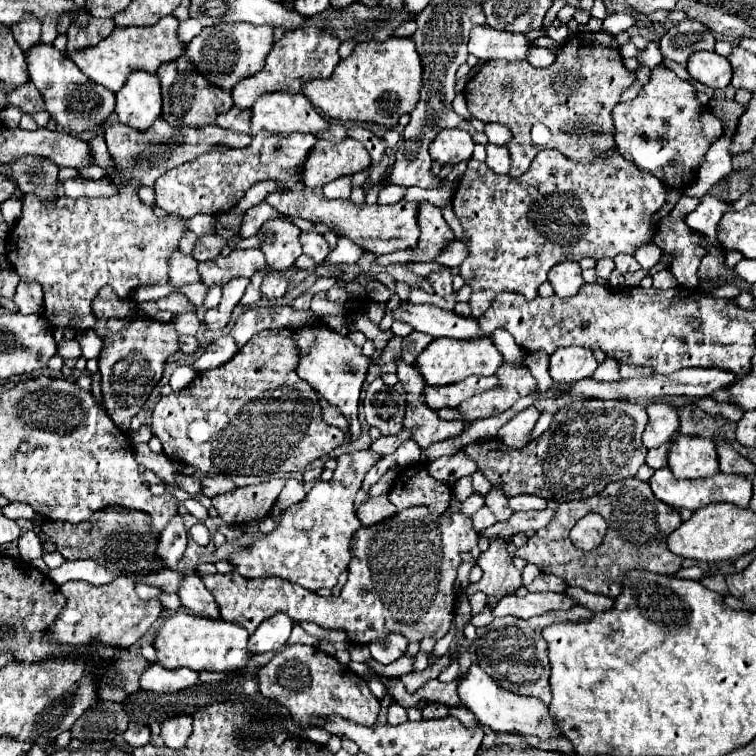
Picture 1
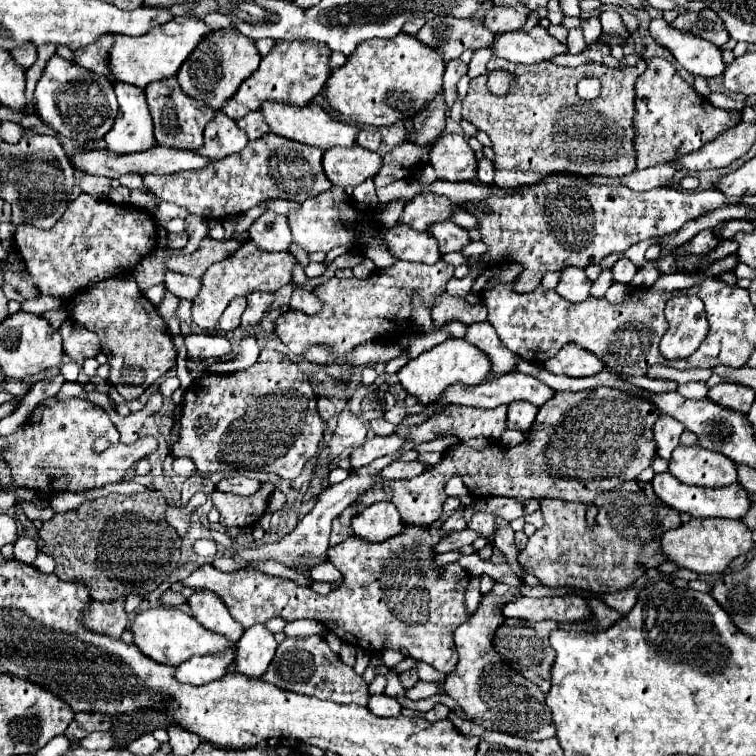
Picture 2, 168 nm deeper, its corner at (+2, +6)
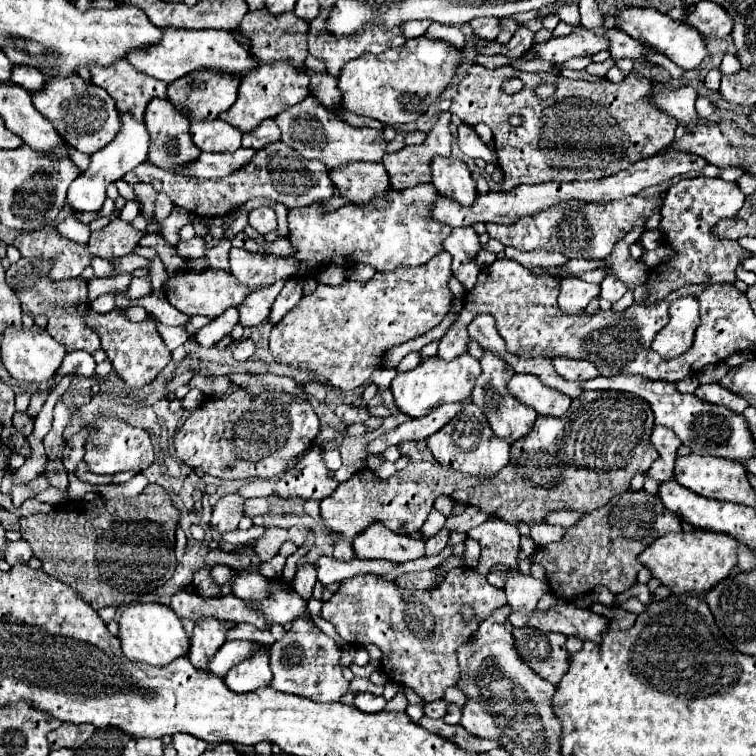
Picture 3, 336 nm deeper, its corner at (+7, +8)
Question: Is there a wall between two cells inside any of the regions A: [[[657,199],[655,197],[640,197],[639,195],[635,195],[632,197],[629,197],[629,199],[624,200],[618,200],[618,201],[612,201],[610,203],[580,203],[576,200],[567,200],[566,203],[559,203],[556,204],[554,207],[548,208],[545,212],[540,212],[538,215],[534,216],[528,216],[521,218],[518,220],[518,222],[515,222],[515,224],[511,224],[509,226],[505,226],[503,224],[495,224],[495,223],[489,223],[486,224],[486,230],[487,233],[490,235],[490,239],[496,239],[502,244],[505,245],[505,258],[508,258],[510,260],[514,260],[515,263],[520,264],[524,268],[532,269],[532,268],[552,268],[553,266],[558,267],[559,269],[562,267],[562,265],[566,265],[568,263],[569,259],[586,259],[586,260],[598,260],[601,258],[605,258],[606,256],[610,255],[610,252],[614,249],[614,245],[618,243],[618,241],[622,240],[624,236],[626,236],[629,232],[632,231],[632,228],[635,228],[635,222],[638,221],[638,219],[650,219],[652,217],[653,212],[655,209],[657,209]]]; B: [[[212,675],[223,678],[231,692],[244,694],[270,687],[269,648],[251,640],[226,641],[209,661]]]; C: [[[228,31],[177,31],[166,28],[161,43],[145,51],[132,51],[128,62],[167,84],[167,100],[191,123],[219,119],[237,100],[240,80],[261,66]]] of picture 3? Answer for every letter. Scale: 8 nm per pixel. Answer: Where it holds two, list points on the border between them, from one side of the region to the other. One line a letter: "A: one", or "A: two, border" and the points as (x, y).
A: two, border (505, 247), (513, 246), (523, 250), (536, 248), (555, 249), (561, 251), (569, 258)
B: two, border (256, 644), (251, 656), (237, 663), (222, 677)
C: two, border (239, 80), (229, 74), (203, 69), (175, 79), (167, 85)

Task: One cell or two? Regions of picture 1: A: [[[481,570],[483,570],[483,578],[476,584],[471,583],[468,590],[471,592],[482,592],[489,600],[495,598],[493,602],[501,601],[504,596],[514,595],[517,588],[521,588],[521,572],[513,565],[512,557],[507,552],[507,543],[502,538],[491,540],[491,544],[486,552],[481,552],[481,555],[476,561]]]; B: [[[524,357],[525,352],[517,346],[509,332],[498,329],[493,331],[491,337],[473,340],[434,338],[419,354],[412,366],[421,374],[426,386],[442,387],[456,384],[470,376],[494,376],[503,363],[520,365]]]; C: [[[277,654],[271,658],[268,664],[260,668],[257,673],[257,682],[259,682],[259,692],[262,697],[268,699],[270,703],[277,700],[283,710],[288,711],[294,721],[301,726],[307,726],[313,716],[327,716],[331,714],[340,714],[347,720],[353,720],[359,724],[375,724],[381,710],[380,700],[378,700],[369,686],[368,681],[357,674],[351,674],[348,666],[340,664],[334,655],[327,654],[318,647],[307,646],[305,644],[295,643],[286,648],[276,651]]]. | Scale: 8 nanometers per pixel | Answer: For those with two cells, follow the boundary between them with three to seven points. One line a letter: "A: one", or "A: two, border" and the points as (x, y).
A: one
B: two, border (491, 337), (492, 343), (503, 357), (504, 362)
C: one

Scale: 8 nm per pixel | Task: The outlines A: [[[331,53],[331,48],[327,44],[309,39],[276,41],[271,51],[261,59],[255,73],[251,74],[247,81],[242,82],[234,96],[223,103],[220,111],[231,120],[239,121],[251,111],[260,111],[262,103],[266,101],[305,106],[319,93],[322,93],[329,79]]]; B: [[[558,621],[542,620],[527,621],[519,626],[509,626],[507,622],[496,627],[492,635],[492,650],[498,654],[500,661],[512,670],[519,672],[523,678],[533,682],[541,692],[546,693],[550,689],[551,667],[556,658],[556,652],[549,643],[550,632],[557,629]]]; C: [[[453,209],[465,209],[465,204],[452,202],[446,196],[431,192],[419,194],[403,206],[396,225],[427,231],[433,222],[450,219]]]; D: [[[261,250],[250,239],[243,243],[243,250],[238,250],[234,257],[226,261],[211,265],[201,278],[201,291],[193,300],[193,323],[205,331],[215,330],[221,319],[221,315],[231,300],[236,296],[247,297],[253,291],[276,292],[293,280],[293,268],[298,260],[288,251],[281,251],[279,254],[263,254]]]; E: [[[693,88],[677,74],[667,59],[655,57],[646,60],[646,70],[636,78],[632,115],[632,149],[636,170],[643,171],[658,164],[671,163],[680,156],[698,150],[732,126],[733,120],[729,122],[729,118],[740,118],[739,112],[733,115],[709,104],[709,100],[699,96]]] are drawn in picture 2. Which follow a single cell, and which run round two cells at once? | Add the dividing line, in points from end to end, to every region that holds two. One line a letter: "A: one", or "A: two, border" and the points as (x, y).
A: one
B: one
C: one
D: one
E: one

